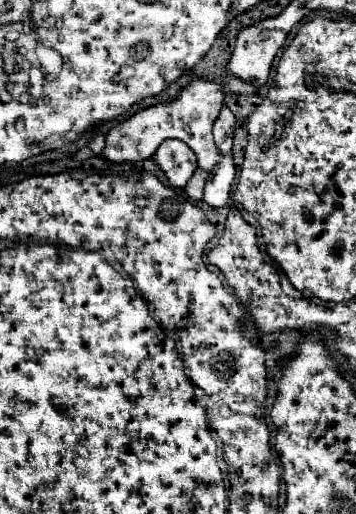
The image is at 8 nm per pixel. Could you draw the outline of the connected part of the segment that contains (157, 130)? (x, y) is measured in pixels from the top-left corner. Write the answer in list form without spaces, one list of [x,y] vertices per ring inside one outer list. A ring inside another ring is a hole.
[[[192,77],[190,83],[178,95],[178,99],[142,109],[114,125],[106,135],[106,147],[102,151],[102,157],[110,163],[136,163],[150,159],[162,141],[170,138],[180,139],[196,153],[198,167],[212,172],[221,158],[213,140],[213,124],[219,113],[232,113],[224,106],[224,96],[220,92],[220,83],[208,83]]]

